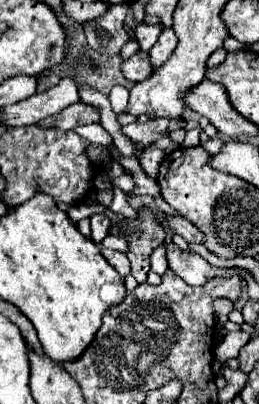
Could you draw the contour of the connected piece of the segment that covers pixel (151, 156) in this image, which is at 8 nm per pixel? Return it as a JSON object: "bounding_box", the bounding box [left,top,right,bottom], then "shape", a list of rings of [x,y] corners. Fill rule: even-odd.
{"bounding_box":[140,147,164,179],"shape":[[[146,147],[144,153],[142,153],[142,159],[140,159],[140,165],[144,167],[144,171],[156,179],[158,175],[158,167],[160,167],[160,161],[164,159],[164,151],[156,149],[156,147]]]}

